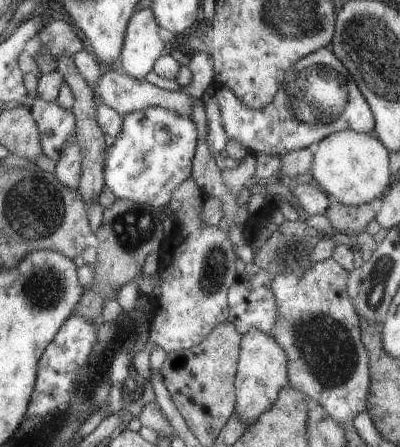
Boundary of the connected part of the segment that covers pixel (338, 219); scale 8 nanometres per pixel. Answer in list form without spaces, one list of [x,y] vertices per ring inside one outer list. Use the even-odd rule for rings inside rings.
[[[381,198],[370,200],[369,204],[349,206],[341,203],[329,205],[324,212],[324,217],[335,230],[347,236],[359,234],[365,230],[365,226],[374,219],[375,214],[381,208]]]

